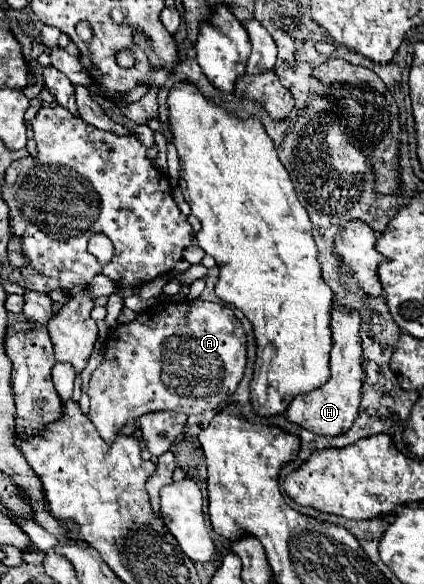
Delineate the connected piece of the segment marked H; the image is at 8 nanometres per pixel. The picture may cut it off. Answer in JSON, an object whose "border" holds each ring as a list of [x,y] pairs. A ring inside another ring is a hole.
{"border":[[[334,304],[332,310],[332,352],[330,352],[330,380],[318,388],[316,392],[300,394],[292,400],[292,404],[286,410],[288,422],[294,422],[316,436],[338,436],[350,430],[352,422],[358,416],[358,404],[360,404],[360,390],[362,390],[362,348],[360,348],[360,316],[356,312],[344,312],[342,306]]]}

